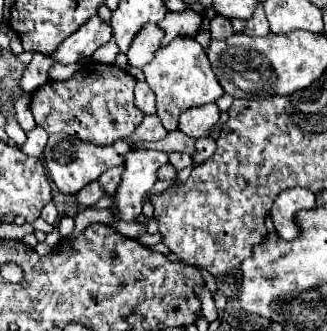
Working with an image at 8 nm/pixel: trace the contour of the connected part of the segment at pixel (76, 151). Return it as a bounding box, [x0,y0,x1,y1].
[45,133,131,195]

